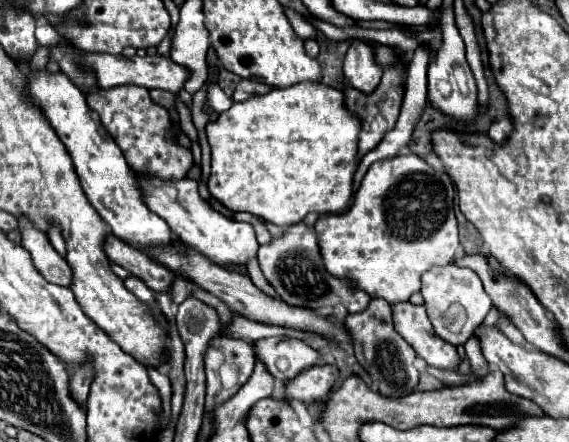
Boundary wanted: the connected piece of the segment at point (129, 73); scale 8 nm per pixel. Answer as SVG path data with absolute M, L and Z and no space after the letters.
M83 54L83 56L79 56L79 62L85 68L95 70L97 84L101 88L115 88L115 86L121 86L121 84L137 84L137 86L143 86L143 88L149 88L149 90L159 88L159 90L167 90L167 92L177 94L191 74L187 68L179 66L171 58L165 58L165 56L159 56L159 54L143 56L143 58L141 56L125 58L125 56L109 56L109 54Z

